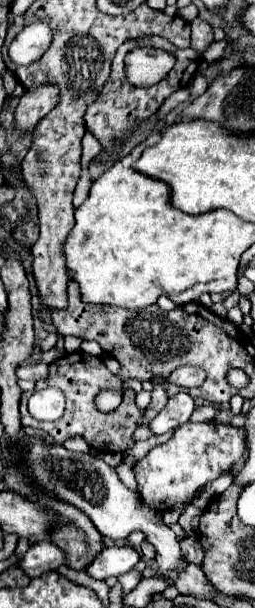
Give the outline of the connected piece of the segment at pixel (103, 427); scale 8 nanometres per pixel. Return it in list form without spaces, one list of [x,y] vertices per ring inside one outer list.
[[[76,351],[76,353],[68,353],[60,359],[56,359],[52,365],[50,365],[50,377],[46,381],[38,381],[35,386],[35,390],[40,390],[46,387],[58,387],[60,391],[64,391],[66,395],[66,411],[60,419],[52,421],[52,423],[44,423],[44,421],[36,421],[30,413],[28,413],[28,391],[22,393],[22,401],[20,401],[20,413],[22,413],[22,425],[24,427],[36,427],[36,429],[42,429],[46,433],[50,433],[54,437],[56,443],[64,443],[68,437],[72,435],[82,435],[90,447],[94,447],[96,451],[102,451],[102,453],[124,453],[128,449],[132,449],[134,445],[134,431],[138,427],[138,421],[144,417],[144,409],[138,409],[134,399],[136,399],[136,393],[126,389],[124,391],[124,397],[122,397],[122,403],[110,411],[110,413],[104,413],[96,407],[96,397],[100,391],[106,391],[106,389],[112,389],[116,391],[118,389],[118,379],[106,369],[104,361],[100,357],[92,357],[84,351]]]

